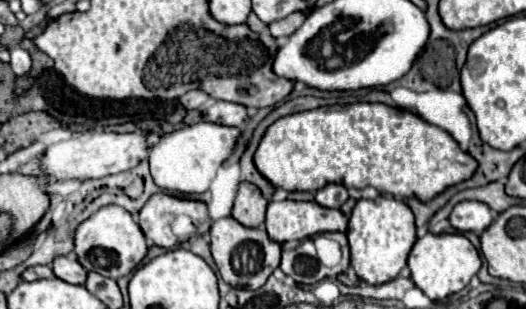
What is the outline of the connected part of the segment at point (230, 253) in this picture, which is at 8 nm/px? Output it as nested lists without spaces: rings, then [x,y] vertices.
[[[228,216],[214,222],[210,238],[212,258],[218,266],[218,272],[232,288],[258,290],[262,288],[262,284],[266,284],[268,276],[280,266],[280,244],[272,242],[268,234],[260,228],[246,228]]]

